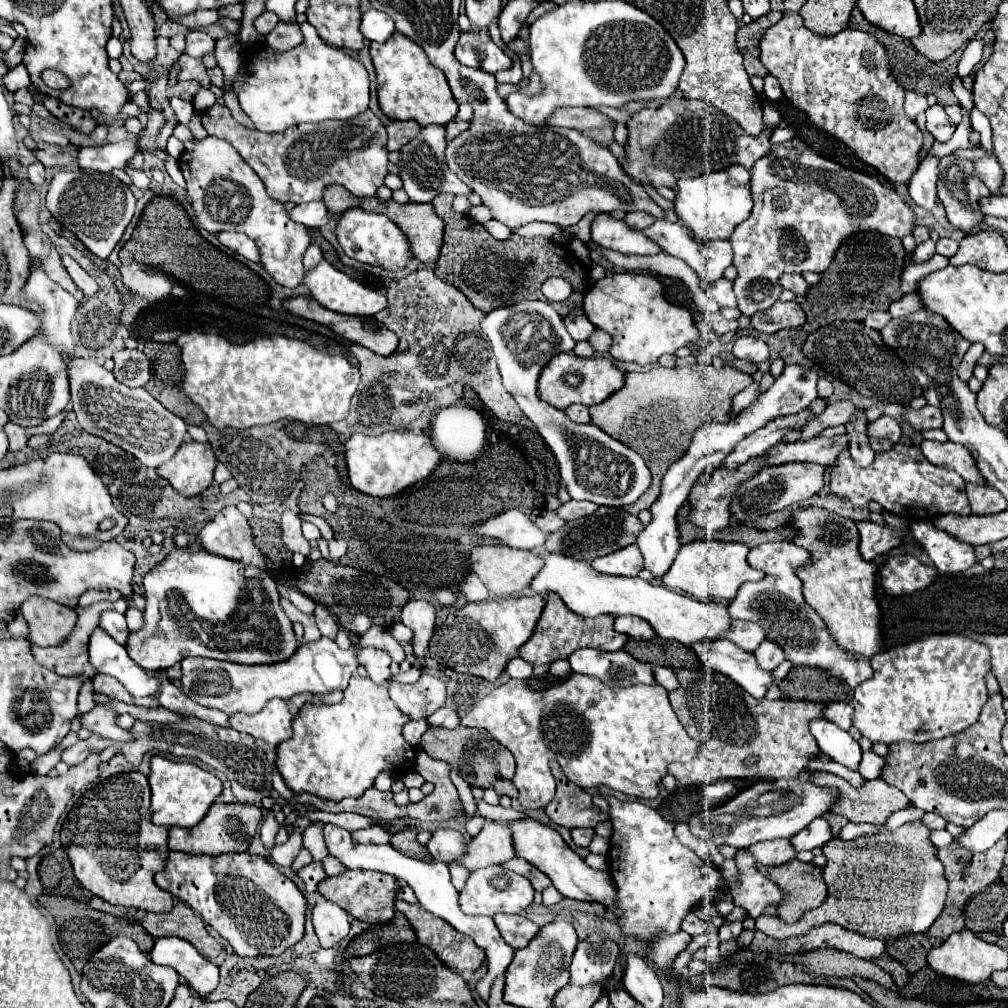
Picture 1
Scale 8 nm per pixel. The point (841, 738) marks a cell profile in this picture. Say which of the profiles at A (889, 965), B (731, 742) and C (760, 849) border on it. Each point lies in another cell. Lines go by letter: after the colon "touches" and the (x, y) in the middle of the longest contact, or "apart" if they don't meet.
A: apart
B: touches (813, 734)
C: apart

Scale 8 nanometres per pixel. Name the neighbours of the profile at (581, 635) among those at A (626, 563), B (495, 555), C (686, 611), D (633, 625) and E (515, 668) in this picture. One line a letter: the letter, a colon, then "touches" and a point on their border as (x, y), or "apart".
A: apart
B: apart
C: touches (573, 611)
D: touches (619, 631)
E: touches (526, 661)

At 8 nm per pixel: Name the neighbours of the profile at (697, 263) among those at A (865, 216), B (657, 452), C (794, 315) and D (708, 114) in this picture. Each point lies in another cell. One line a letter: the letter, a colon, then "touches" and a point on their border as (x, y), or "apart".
A: touches (732, 251)
B: apart
C: apart
D: apart

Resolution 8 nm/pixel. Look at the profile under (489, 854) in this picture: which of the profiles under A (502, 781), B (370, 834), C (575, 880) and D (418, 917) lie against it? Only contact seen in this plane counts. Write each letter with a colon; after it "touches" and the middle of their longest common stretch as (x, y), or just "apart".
A: apart
B: apart
C: touches (511, 838)
D: apart

